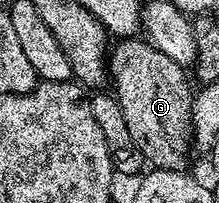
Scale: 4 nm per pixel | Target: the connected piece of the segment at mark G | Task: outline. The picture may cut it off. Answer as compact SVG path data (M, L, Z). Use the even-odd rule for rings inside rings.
M140 37L120 39L117 47L107 54L107 74L113 80L112 93L119 108L123 108L123 121L139 148L142 159L159 170L184 171L185 157L191 147L191 115L194 91L189 91L185 79L186 67L165 56L148 40Z

